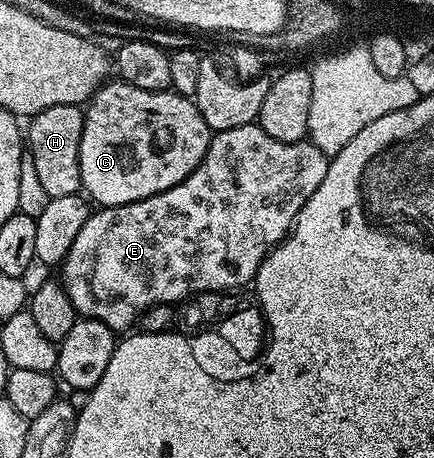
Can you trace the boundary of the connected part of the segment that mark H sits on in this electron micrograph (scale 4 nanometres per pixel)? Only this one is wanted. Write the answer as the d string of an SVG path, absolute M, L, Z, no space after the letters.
M77 104L50 105L50 109L42 109L31 116L29 127L26 127L26 154L33 158L35 172L39 183L46 189L49 199L70 197L81 190L80 182L80 142L84 128L84 111Z

